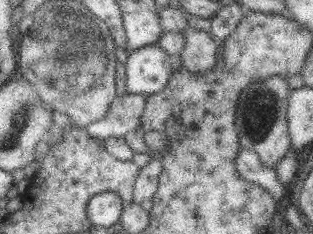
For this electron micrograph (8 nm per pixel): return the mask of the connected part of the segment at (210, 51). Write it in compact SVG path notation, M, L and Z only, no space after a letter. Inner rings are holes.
M186 27L182 31L185 44L178 54L182 62L182 67L190 73L206 73L211 71L217 61L216 45L210 33Z

